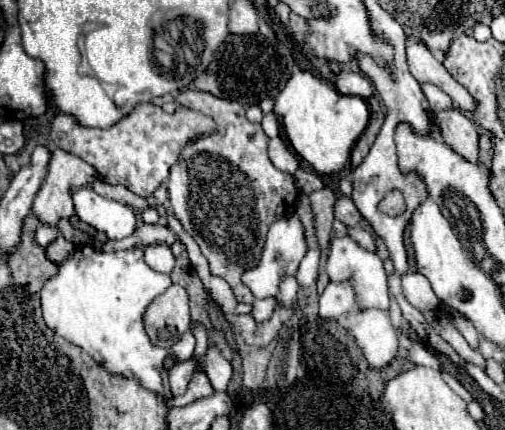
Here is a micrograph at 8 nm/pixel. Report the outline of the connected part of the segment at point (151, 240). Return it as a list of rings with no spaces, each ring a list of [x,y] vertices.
[[[144,223],[128,239],[122,239],[118,243],[96,243],[96,241],[92,241],[92,247],[100,249],[100,251],[116,251],[116,249],[130,249],[130,247],[136,247],[136,245],[154,245],[154,243],[172,245],[174,241],[176,241],[176,235],[170,227],[146,225]]]

